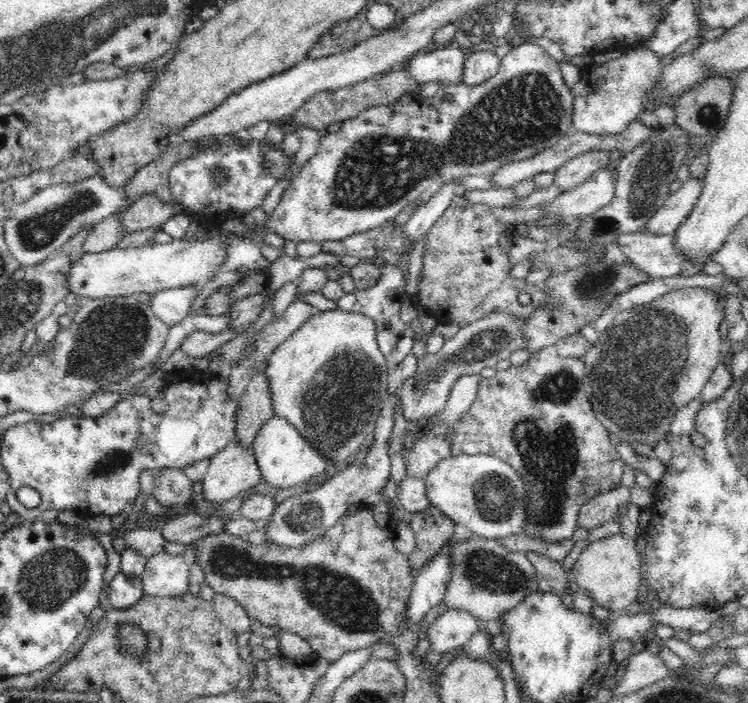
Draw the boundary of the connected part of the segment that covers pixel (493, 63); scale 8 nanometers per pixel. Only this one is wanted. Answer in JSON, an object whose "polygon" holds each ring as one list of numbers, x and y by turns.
{"polygon":[[479,43,465,60,462,83,476,86,498,74,501,59,492,47]]}

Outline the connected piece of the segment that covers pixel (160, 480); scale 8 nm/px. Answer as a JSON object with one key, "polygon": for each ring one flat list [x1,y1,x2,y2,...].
{"polygon":[[155,469,154,487,151,494,165,507,186,504,192,498,192,480,184,474,183,469]]}

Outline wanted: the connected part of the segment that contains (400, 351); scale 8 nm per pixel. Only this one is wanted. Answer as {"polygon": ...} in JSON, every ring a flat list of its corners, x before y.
{"polygon":[[381,263,382,276,374,288,366,290,355,289,352,294,345,294,338,300,338,309,345,312,358,312,370,317,376,322,376,341,382,351,389,369,395,370,397,366,410,354,413,348,414,331,409,323,400,319,401,302,405,293,404,272,394,264]]}

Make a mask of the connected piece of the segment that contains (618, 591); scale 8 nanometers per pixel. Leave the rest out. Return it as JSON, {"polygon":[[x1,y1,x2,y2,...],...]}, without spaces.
{"polygon":[[622,533,591,542,575,561,569,573,583,591,610,612,624,612,637,599,642,584,641,554,636,547,636,538]]}

